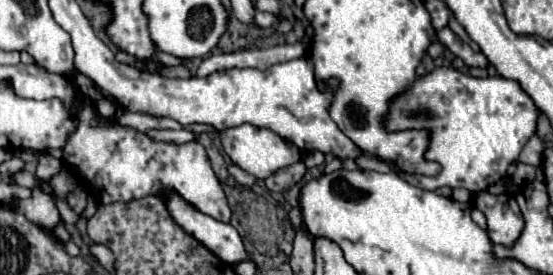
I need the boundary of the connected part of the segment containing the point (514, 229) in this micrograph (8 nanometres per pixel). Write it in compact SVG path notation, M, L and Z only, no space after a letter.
M479 192L473 198L473 206L487 216L487 232L491 242L513 246L513 242L523 232L523 216L511 194L493 196L489 192Z

